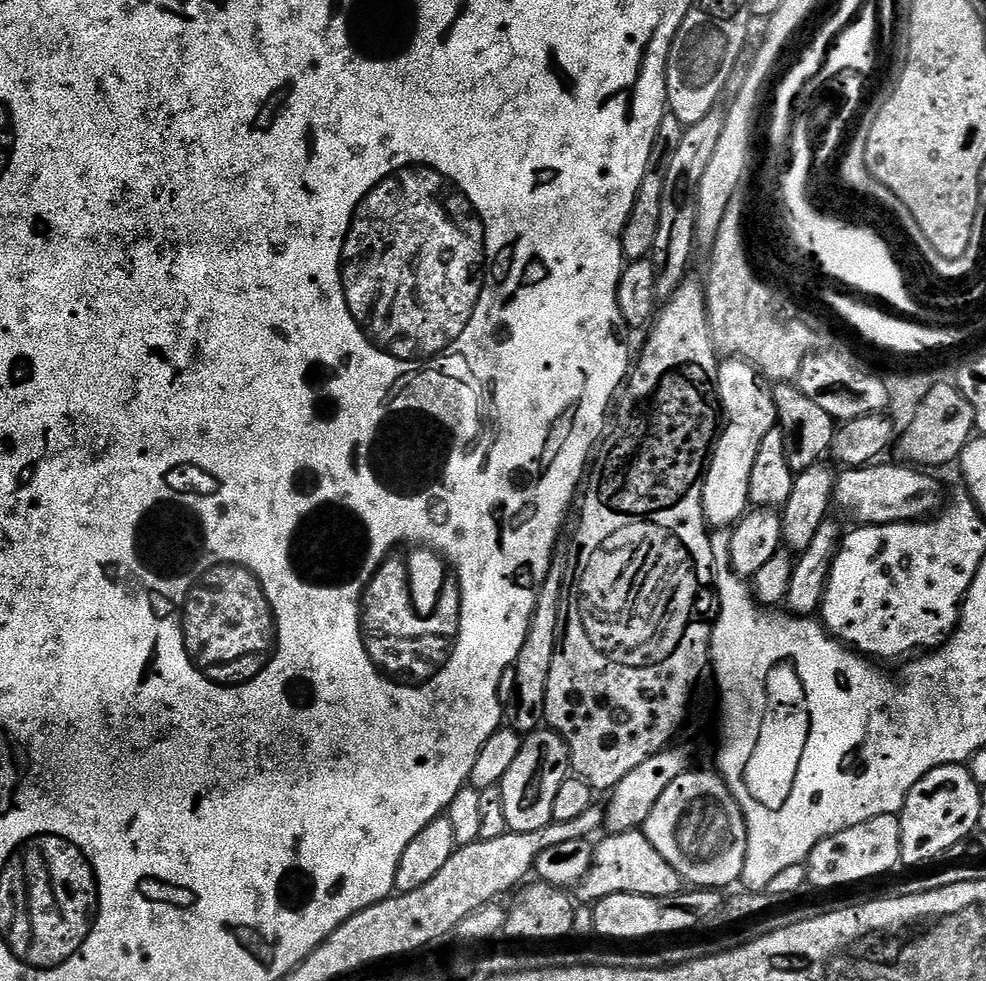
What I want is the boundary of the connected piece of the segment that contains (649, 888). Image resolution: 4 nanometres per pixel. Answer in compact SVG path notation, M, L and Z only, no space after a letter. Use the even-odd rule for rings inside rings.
M643 831L618 832L605 835L601 844L595 845L592 866L578 885L581 901L595 902L610 894L642 894L643 896L678 896L682 881L678 870L650 846Z

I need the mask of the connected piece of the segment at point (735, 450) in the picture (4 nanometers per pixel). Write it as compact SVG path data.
M724 358L719 361L719 366L714 383L722 420L728 425L725 428L723 425L712 449L710 470L702 490L702 506L709 529L728 530L749 511L750 470L754 470L754 458L758 458L762 438L777 427L778 421L771 391L767 387L764 389L765 381L747 360Z

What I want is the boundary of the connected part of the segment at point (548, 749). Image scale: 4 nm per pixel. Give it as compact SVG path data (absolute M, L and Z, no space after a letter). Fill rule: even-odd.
M551 730L529 732L521 739L518 758L506 770L499 788L502 790L502 806L510 832L533 832L553 823L554 797L562 782L570 775L568 743Z

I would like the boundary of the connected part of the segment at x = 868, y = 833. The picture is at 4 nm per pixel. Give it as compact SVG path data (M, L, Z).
M899 815L870 818L870 822L850 826L814 846L806 861L808 884L816 888L836 888L839 884L860 884L875 876L884 876L898 868L901 846Z

